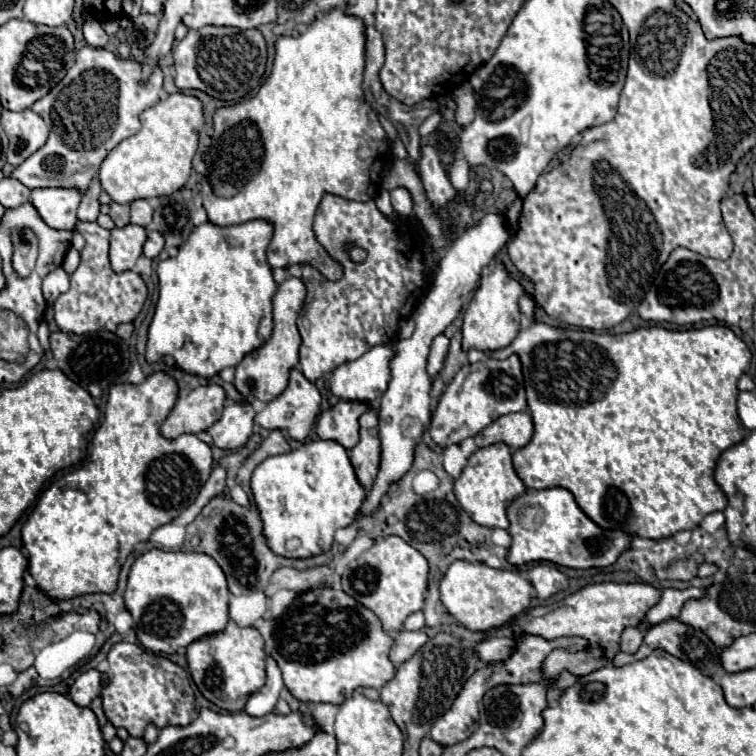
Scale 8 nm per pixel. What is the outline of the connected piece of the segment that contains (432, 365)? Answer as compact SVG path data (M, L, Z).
M443 341L443 343L433 343L431 347L431 353L429 353L429 361L427 361L427 373L433 377L441 371L443 367L443 359L445 359L445 353L447 353L447 347L449 347L449 341Z

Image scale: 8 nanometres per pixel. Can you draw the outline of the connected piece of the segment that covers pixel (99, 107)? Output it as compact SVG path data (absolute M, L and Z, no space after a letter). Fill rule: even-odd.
M85 45L83 49L77 51L77 61L61 79L61 83L57 83L45 97L33 103L31 109L47 123L51 133L47 143L39 151L35 151L29 159L25 159L21 165L13 169L11 177L21 181L29 189L73 187L79 193L85 193L91 181L97 177L99 167L103 159L109 155L109 151L113 151L123 139L135 135L141 129L139 113L159 101L161 89L163 89L163 71L159 67L153 67L153 75L149 75L149 83L141 83L141 61L123 59L115 51Z

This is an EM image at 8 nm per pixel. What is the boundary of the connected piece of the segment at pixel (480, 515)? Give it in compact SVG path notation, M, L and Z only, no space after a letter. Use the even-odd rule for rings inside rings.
M495 443L483 449L477 449L469 461L467 467L463 469L461 477L455 481L455 497L461 503L461 507L467 511L467 515L483 525L483 527L499 527L499 529L507 529L509 521L505 515L507 503L513 501L515 497L519 497L521 493L525 493L525 485L523 481L517 477L513 463L511 463L511 451L505 443Z

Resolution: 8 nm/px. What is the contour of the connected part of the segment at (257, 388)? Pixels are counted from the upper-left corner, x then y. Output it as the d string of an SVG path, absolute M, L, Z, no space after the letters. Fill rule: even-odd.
M289 277L285 283L279 285L275 297L273 297L273 335L267 341L267 345L263 345L261 349L249 353L237 367L235 367L235 389L243 395L243 397L251 397L251 399L259 399L263 403L273 401L277 395L281 395L287 387L289 381L289 373L291 369L299 363L299 345L301 345L301 337L297 331L297 315L303 307L305 301L305 285L301 279Z

